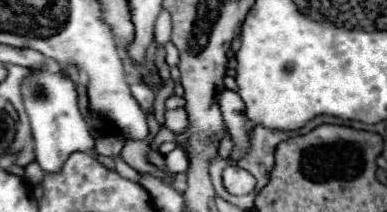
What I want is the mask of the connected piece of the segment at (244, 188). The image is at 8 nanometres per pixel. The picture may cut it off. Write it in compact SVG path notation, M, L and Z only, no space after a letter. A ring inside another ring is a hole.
M227 166L223 170L223 186L229 194L249 194L255 188L255 178L237 166Z

